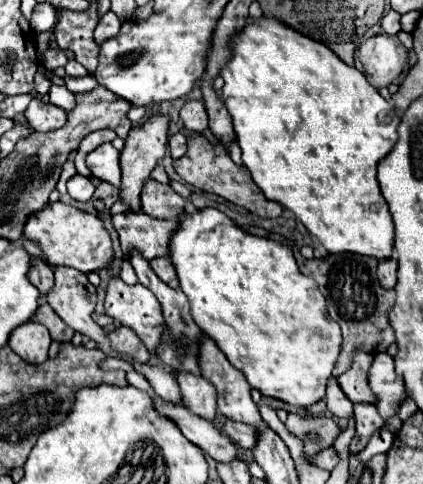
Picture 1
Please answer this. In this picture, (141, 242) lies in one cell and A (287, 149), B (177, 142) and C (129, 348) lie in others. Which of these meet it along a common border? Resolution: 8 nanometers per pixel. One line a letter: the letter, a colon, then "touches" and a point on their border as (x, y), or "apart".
A: apart
B: apart
C: apart

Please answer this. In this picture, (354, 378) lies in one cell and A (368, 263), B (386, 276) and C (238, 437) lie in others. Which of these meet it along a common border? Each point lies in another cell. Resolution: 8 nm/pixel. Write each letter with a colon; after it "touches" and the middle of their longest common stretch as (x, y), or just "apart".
A: touches (352, 359)
B: apart
C: apart

